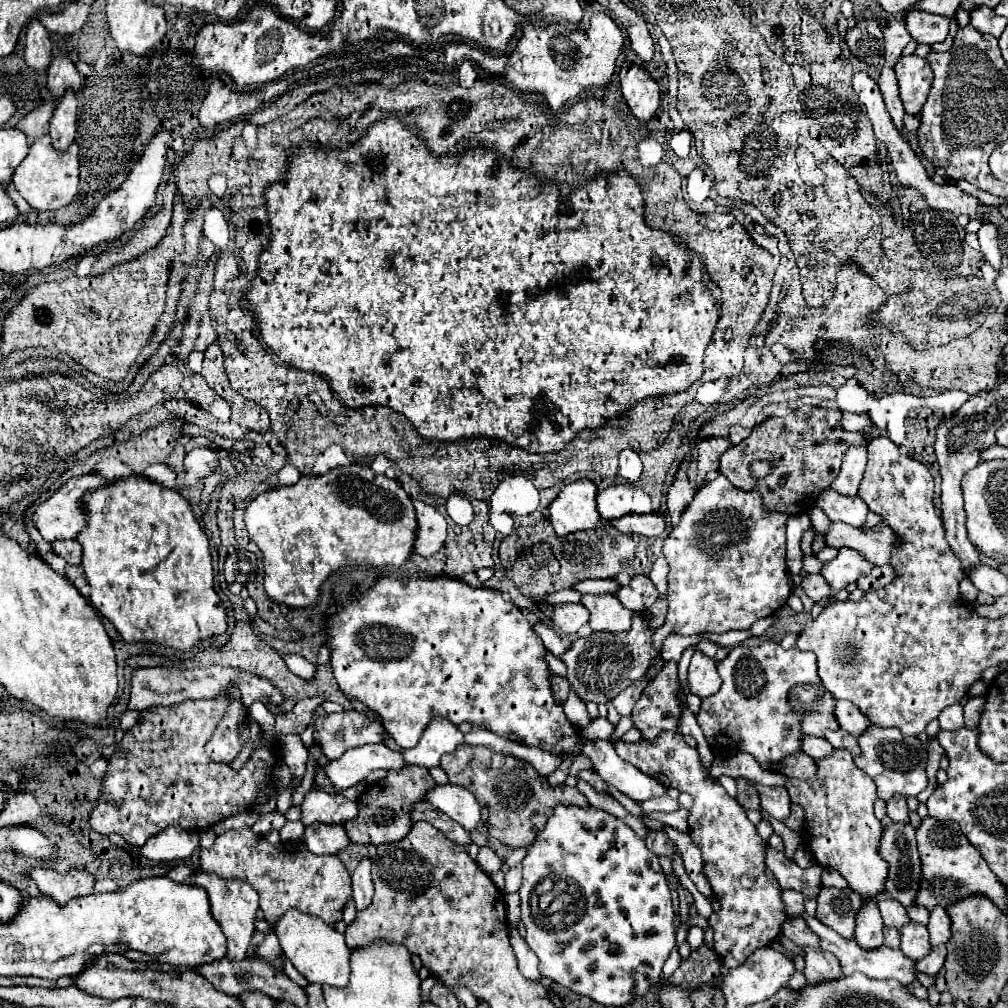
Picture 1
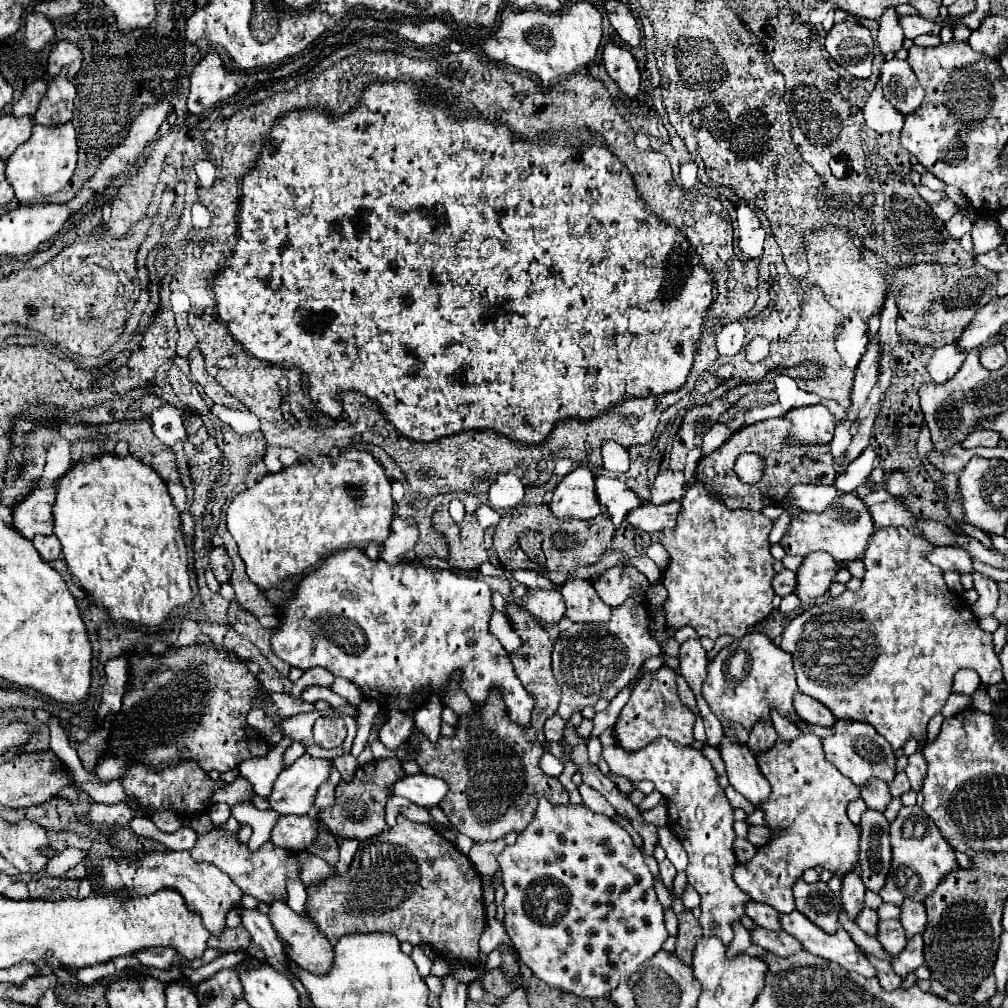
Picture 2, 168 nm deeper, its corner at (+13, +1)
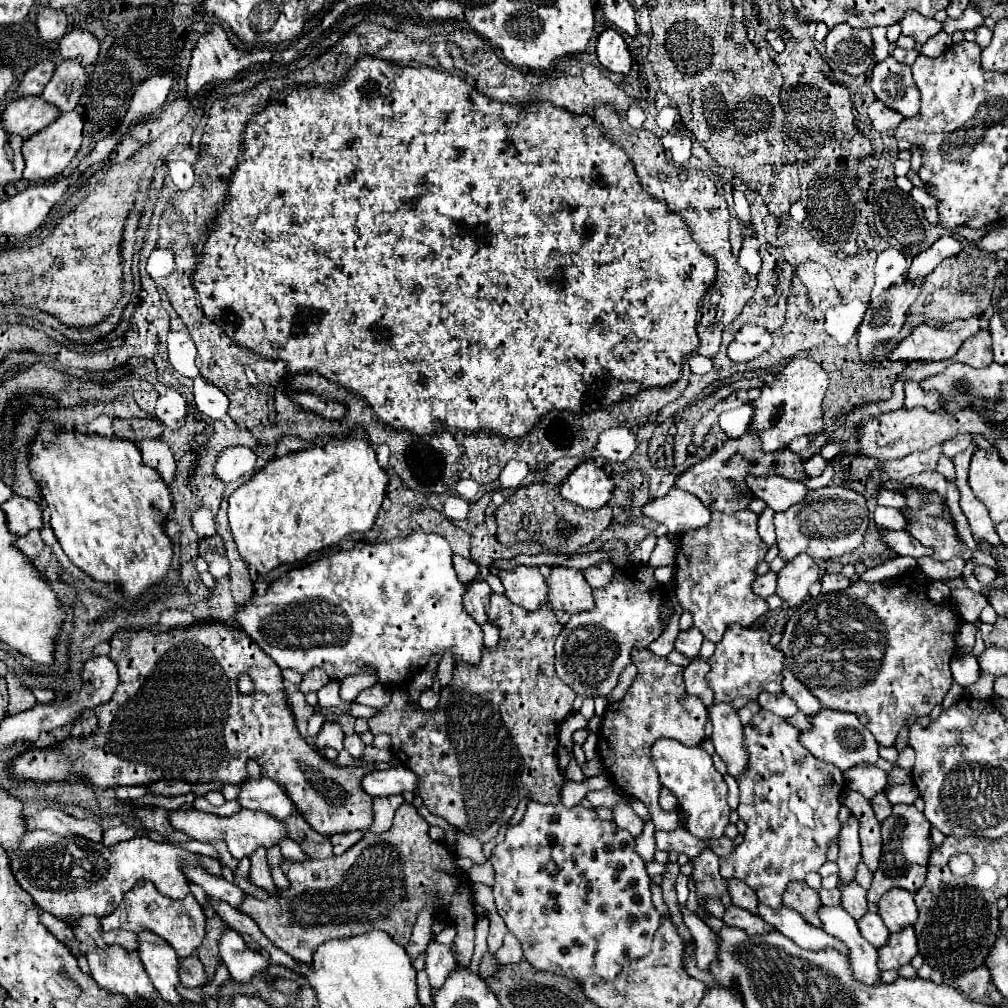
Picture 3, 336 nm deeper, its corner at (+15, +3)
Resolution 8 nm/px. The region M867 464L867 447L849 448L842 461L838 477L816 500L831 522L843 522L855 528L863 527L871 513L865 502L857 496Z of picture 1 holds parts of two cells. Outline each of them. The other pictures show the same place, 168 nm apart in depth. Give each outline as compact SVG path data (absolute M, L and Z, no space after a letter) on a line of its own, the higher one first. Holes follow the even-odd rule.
M853 446L849 448L842 461L838 477L830 484L831 490L835 490L843 496L857 495L860 483L867 464L867 447Z
M830 487L820 494L816 506L827 514L831 522L843 522L855 528L863 527L868 513L871 513L865 502L857 495L843 496Z

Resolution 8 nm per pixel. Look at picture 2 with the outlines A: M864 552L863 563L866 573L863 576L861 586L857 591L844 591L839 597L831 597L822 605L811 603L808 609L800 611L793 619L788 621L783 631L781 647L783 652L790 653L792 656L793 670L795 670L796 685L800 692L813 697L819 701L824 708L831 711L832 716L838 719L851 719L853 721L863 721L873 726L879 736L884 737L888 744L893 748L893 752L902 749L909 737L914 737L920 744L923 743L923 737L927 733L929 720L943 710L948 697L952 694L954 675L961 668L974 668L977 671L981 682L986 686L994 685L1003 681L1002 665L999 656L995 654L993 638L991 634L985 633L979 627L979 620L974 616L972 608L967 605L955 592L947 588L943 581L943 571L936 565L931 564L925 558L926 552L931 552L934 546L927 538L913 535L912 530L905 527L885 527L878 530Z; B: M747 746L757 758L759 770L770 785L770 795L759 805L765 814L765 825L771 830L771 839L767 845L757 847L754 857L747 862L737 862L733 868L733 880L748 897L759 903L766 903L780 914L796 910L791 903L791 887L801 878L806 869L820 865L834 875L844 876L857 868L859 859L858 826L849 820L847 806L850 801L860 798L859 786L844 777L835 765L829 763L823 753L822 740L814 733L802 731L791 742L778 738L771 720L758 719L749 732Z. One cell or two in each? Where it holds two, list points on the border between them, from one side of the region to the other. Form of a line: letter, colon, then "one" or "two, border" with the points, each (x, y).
A: one
B: two, border (778, 738), (773, 745), (760, 750), (755, 755)

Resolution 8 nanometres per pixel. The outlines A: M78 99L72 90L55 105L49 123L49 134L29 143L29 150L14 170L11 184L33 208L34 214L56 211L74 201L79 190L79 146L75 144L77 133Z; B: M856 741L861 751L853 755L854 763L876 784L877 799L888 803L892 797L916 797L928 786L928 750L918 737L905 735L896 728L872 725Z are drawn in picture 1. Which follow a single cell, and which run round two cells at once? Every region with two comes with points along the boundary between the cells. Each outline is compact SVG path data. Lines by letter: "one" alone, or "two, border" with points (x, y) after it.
A: two, border (49, 134), (51, 145), (58, 151), (63, 151), (74, 143)
B: one

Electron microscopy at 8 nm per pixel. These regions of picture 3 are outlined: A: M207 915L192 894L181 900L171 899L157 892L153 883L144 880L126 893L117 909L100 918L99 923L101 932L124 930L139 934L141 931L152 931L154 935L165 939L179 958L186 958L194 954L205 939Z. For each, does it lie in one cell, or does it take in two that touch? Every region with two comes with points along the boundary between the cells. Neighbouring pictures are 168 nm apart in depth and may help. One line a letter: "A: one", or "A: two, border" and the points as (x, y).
A: one

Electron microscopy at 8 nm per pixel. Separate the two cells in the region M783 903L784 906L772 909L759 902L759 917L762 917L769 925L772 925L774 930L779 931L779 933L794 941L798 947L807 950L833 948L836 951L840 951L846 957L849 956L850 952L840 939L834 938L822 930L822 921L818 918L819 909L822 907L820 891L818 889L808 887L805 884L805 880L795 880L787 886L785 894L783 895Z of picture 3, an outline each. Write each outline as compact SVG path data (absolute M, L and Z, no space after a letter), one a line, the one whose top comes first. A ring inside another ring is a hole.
M805 880L789 883L783 895L783 903L788 909L798 911L805 922L822 928L822 921L818 918L819 909L822 907L820 891L808 887Z
M759 902L758 914L769 925L772 925L774 930L779 931L779 933L794 941L798 947L807 950L833 948L836 951L840 951L846 957L850 954L840 939L826 934L826 931L823 931L822 928L805 922L805 919L802 919L802 916L798 914L798 911L788 909L785 906L772 909Z

